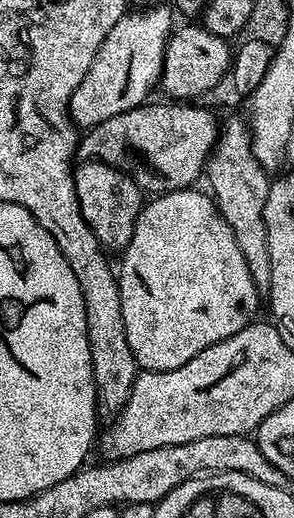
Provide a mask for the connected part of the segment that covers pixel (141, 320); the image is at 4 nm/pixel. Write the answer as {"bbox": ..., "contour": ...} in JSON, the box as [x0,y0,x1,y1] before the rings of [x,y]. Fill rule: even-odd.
{"bbox":[117,188,261,373],"contour":[[[198,188],[174,189],[172,193],[160,193],[154,199],[148,200],[139,213],[135,224],[135,234],[127,248],[122,250],[123,262],[117,265],[119,278],[119,290],[121,291],[121,315],[125,318],[125,336],[129,338],[129,351],[133,351],[136,366],[140,370],[160,373],[161,371],[173,371],[193,355],[205,351],[205,347],[213,347],[213,343],[221,343],[221,339],[229,339],[229,335],[237,335],[247,325],[252,324],[255,312],[259,309],[261,295],[253,283],[253,275],[249,275],[249,266],[245,263],[245,255],[241,255],[241,247],[237,247],[237,239],[225,223],[225,219],[219,213],[214,200],[206,192],[198,193]]]}

